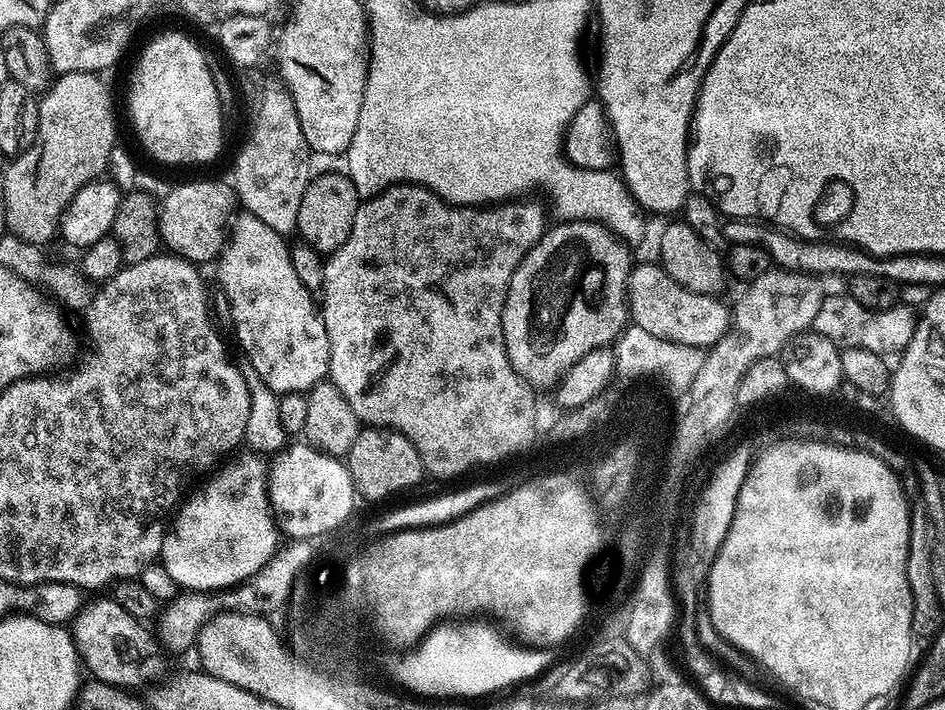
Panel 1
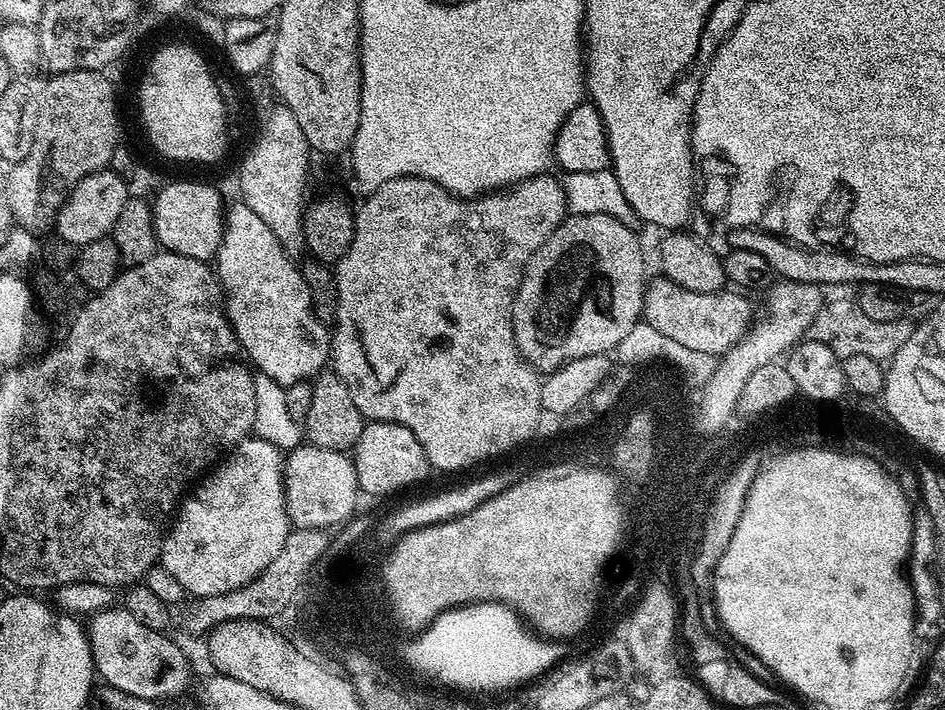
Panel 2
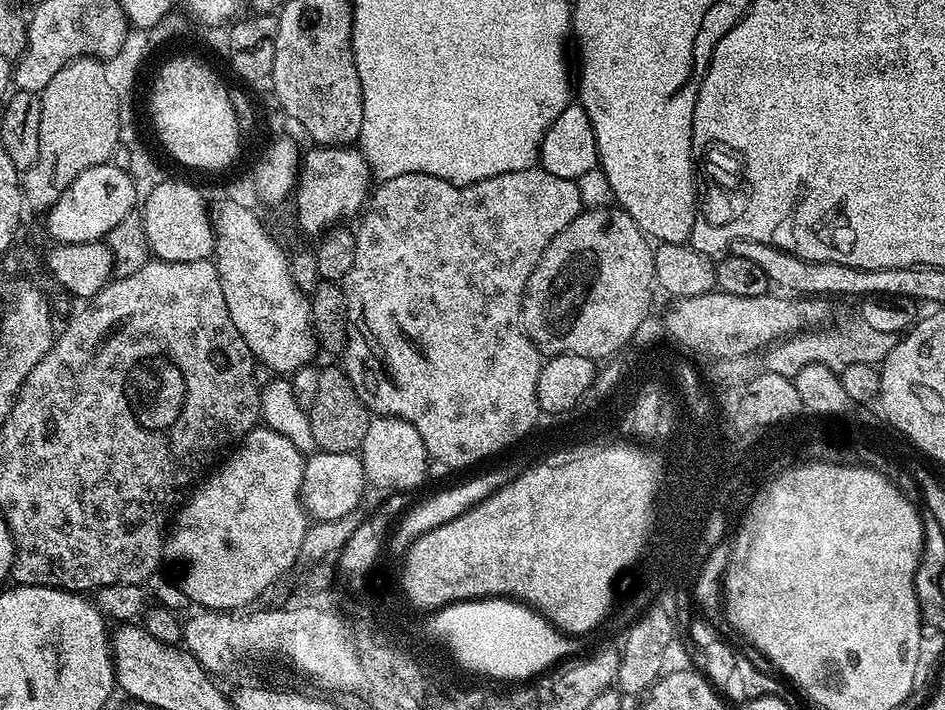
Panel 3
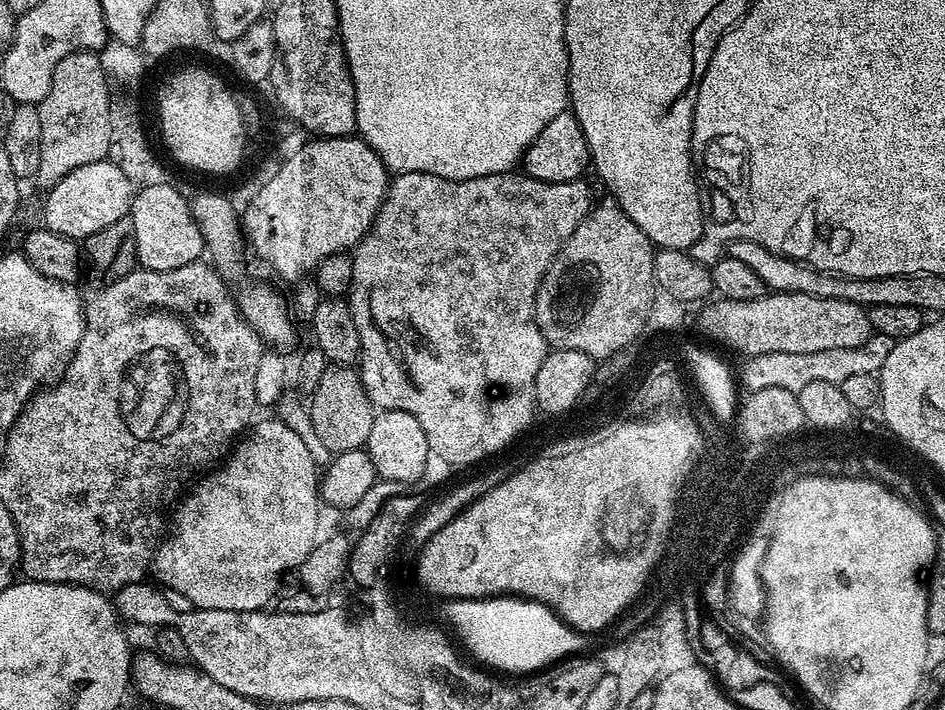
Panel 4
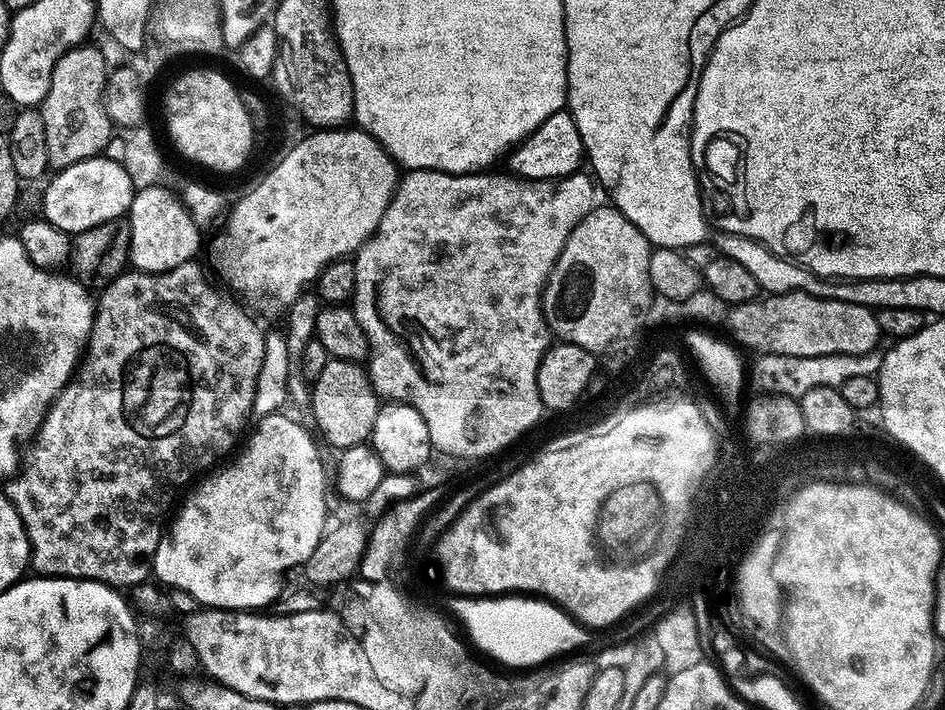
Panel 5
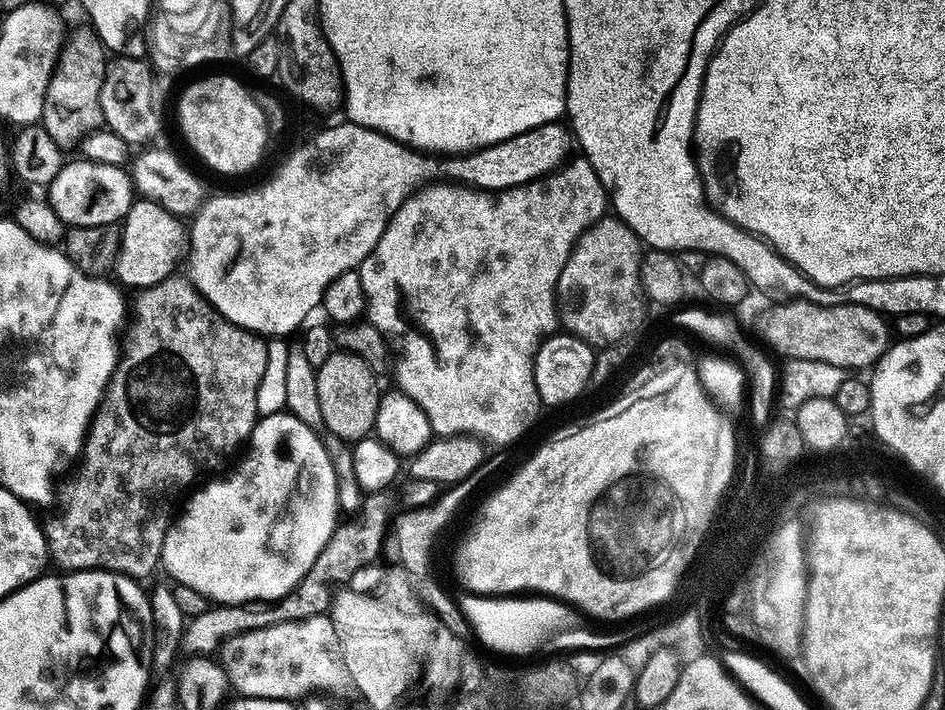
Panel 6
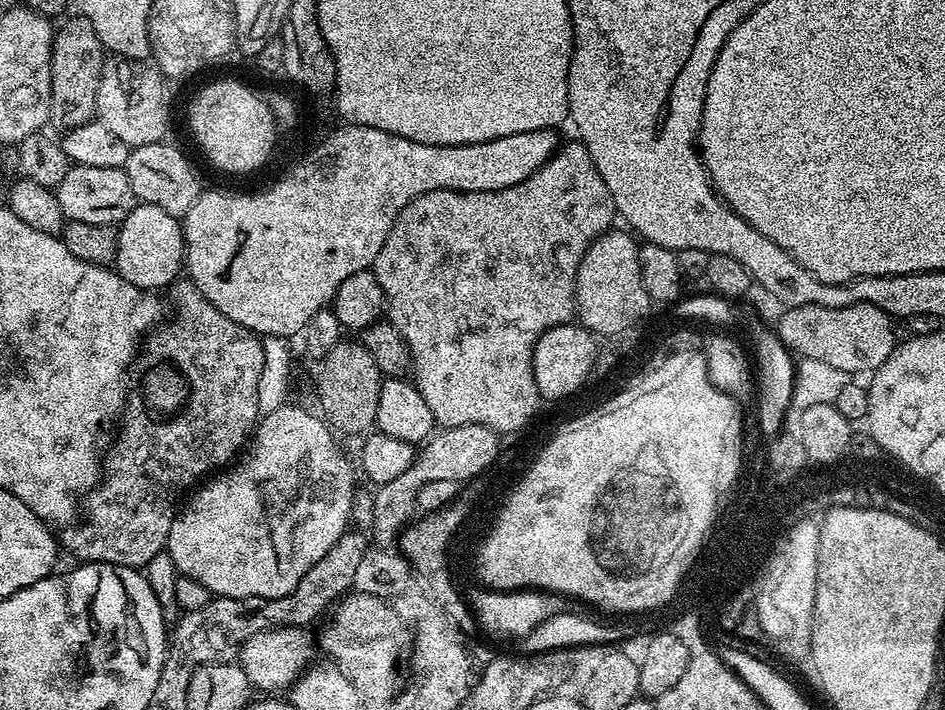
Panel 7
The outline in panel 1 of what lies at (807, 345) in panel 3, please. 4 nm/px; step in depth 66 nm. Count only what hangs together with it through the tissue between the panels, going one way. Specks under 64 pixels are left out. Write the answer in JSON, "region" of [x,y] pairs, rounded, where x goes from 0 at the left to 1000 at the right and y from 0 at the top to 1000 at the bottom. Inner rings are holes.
{"region":[[[896,414],[890,417],[873,415],[870,431],[861,448],[859,462],[866,470],[878,476],[885,489],[892,493],[895,490],[911,490],[912,493],[925,493],[925,499],[940,504],[943,496],[956,497],[961,489],[963,476],[967,476],[967,465],[971,449],[971,439],[958,425],[950,425],[944,434],[925,437],[912,431],[905,420]]]}

